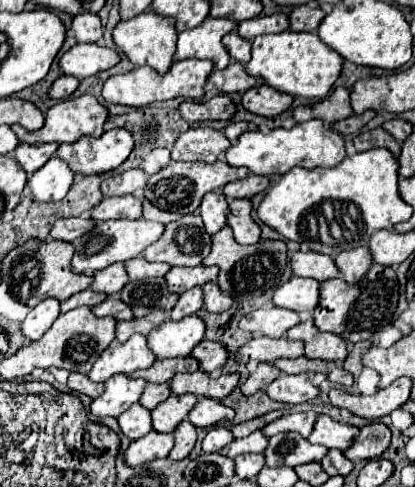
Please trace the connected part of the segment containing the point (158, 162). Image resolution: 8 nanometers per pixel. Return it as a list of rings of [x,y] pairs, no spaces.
[[[168,148],[152,150],[152,152],[144,158],[144,172],[156,174],[156,172],[162,170],[164,166],[168,166],[170,162],[172,162],[172,158],[170,158],[170,150],[168,150]]]

